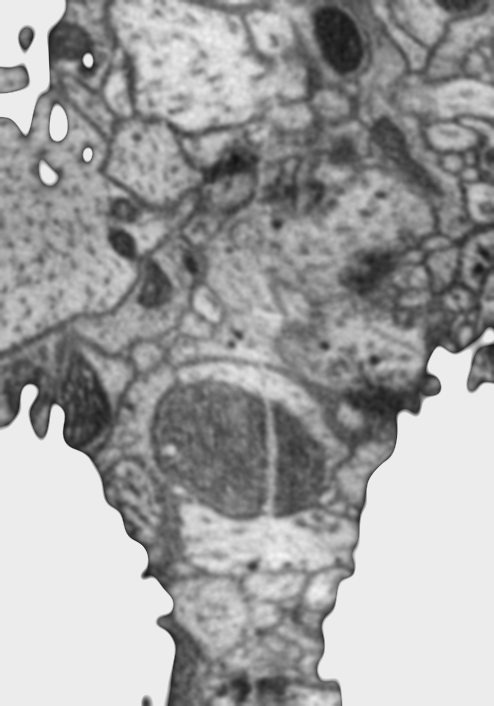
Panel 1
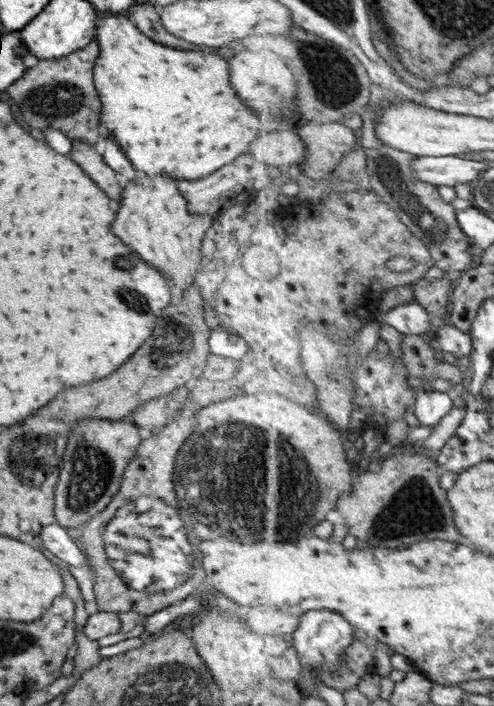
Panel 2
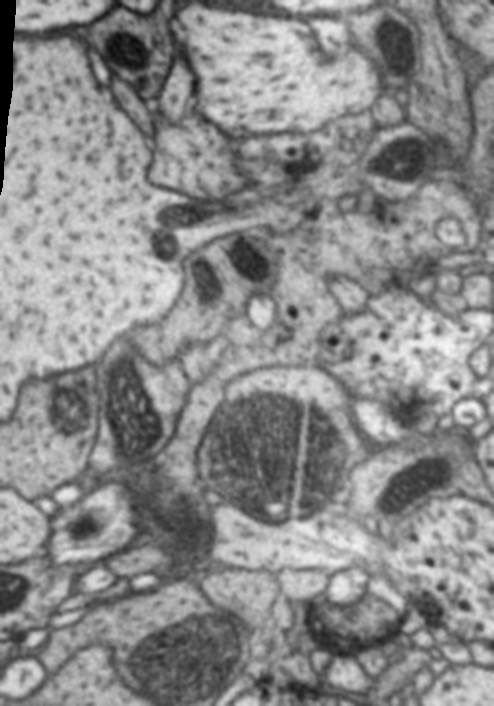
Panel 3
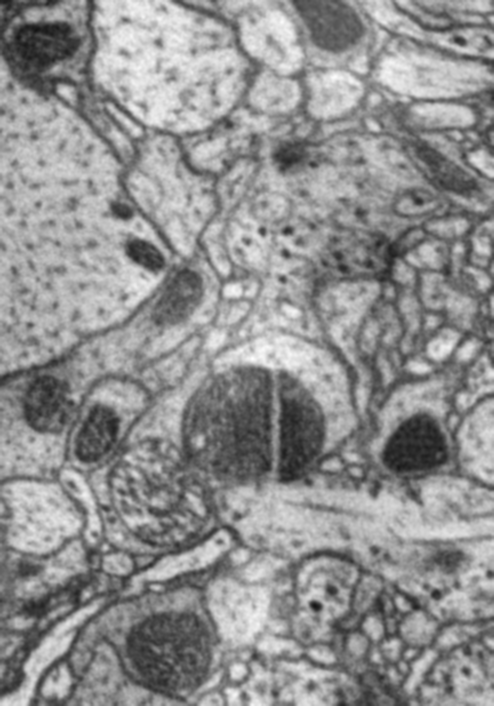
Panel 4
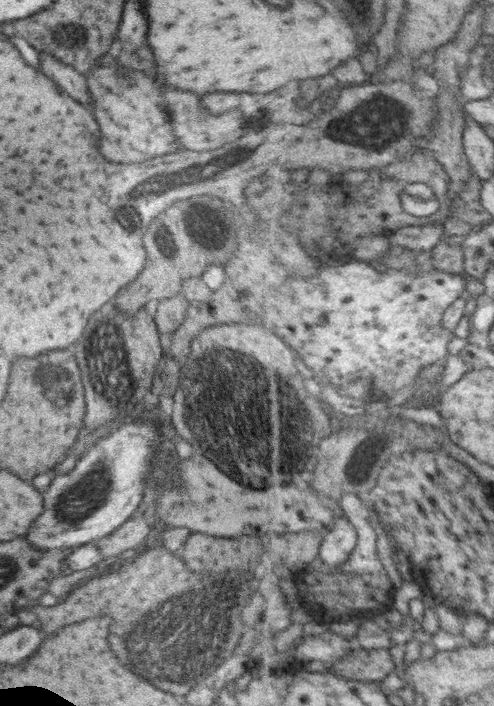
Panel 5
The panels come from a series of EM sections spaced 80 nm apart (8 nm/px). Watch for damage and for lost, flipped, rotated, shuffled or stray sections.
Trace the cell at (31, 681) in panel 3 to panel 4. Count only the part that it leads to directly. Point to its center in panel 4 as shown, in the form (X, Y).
(56, 685)

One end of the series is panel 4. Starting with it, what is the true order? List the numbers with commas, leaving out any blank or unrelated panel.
4, 2, 1, 3, 5

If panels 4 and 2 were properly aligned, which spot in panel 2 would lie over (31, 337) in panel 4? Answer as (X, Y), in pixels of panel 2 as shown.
(19, 389)

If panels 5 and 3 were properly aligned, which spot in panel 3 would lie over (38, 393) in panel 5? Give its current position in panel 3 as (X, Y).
(44, 411)

